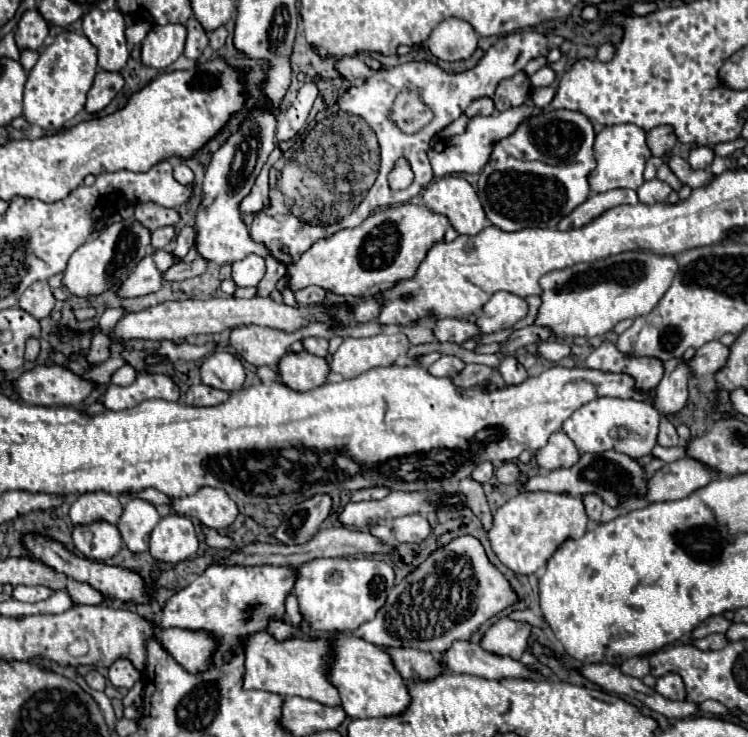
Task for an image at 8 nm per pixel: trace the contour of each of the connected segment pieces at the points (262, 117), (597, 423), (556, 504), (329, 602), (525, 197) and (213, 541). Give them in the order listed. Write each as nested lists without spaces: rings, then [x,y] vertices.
[[[253,110],[239,132],[235,132],[225,146],[213,154],[207,166],[203,178],[203,200],[195,216],[195,250],[211,264],[233,264],[249,254],[257,254],[261,258],[269,256],[263,244],[257,244],[249,238],[249,228],[243,222],[239,204],[251,192],[257,174],[275,148],[275,128],[277,118],[273,110]]]
[[[595,398],[593,402],[583,404],[579,410],[575,410],[563,422],[563,432],[575,442],[579,454],[605,452],[613,448],[637,460],[651,454],[653,446],[657,444],[659,418],[661,416],[657,408],[649,402],[621,400],[621,398]]]
[[[521,492],[493,514],[489,542],[497,558],[517,574],[533,574],[547,564],[569,538],[585,534],[587,514],[579,496],[555,496],[553,492]]]
[[[348,556],[313,560],[297,566],[295,596],[313,632],[353,632],[363,622],[375,618],[391,588],[393,572],[383,570],[383,562],[379,560]]]
[[[549,110],[529,116],[519,128],[499,140],[489,164],[479,174],[477,194],[487,218],[505,232],[521,228],[551,228],[589,196],[587,176],[595,168],[593,124],[573,110]]]
[[[201,524],[201,528],[203,528],[205,540],[207,540],[207,544],[209,544],[211,548],[227,548],[227,550],[235,550],[235,548],[237,548],[235,542],[233,542],[229,536],[217,532],[215,528],[207,528],[207,526],[203,526],[203,524]]]

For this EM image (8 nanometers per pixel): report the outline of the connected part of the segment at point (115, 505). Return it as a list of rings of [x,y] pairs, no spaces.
[[[87,492],[73,502],[69,516],[71,516],[73,526],[91,524],[97,520],[117,524],[121,512],[123,512],[123,506],[113,494],[109,494],[109,492]]]

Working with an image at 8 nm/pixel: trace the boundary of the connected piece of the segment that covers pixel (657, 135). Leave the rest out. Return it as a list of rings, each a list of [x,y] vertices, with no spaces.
[[[657,126],[647,132],[647,146],[651,148],[653,156],[665,156],[677,144],[677,136],[671,126]]]

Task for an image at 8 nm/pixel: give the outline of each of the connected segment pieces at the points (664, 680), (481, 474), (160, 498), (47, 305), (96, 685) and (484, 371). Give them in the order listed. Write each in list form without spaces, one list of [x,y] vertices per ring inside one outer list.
[[[665,674],[657,680],[655,690],[669,700],[685,700],[685,686],[677,674]]]
[[[483,462],[483,464],[479,464],[479,466],[475,468],[475,472],[473,472],[471,476],[473,476],[473,480],[485,484],[485,482],[489,482],[489,478],[493,476],[493,468],[495,468],[495,466],[493,466],[491,462]]]
[[[147,488],[147,490],[143,490],[143,492],[139,492],[139,494],[131,494],[131,496],[139,496],[139,498],[147,500],[147,502],[151,502],[151,504],[155,504],[155,506],[157,506],[157,504],[169,504],[169,506],[171,506],[171,502],[173,502],[167,494],[155,490],[155,488]]]
[[[35,282],[31,284],[23,296],[19,298],[19,306],[29,312],[33,318],[41,320],[47,318],[55,306],[55,298],[51,294],[51,288],[47,282]]]
[[[91,670],[85,674],[85,682],[89,688],[93,690],[105,690],[105,678],[97,672],[97,670]]]
[[[467,364],[463,372],[459,372],[453,382],[463,386],[463,388],[471,388],[471,386],[477,386],[477,384],[483,384],[491,378],[495,370],[491,366],[485,366],[485,364]]]

